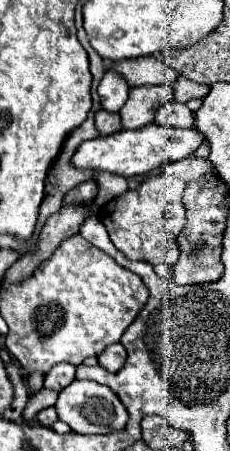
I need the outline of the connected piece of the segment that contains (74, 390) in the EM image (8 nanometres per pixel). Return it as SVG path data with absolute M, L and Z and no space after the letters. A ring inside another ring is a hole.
M74 381L64 391L58 393L56 401L58 419L68 423L74 433L112 433L124 429L128 423L128 411L120 397L110 391L110 387L96 381Z

